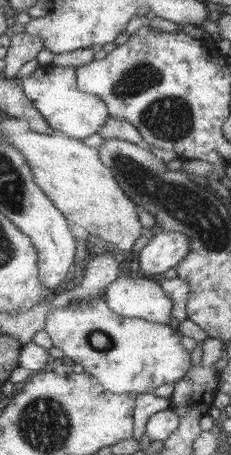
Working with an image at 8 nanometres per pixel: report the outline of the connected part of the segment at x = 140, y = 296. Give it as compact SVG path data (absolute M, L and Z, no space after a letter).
M127 274L121 275L107 288L105 296L107 305L123 318L169 325L176 323L172 319L172 299L166 294L162 284L155 283L150 276L134 279Z

